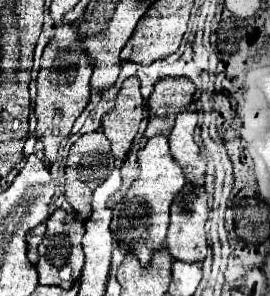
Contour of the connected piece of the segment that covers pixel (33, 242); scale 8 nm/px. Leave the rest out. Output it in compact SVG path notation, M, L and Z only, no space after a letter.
M38 224L38 226L34 226L34 228L26 234L28 260L30 260L32 264L36 264L36 262L38 262L38 244L42 242L44 234L46 234L46 224Z

